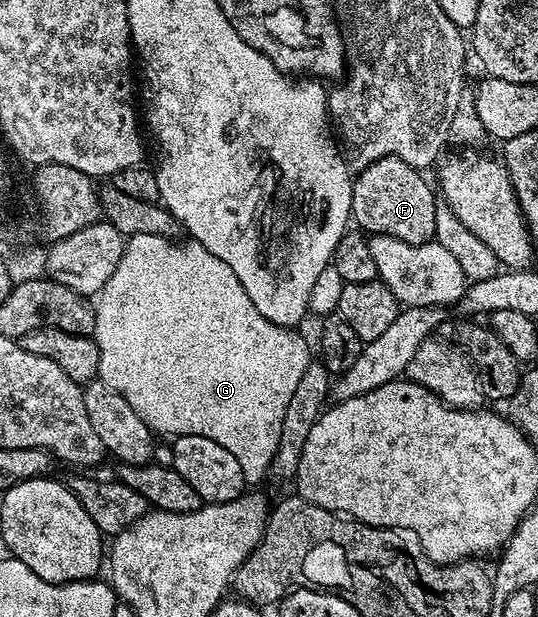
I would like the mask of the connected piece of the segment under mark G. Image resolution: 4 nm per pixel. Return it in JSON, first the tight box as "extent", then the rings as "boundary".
{"extent":[92,234,312,483],"boundary":[[[131,234],[126,238],[126,247],[122,250],[120,260],[94,302],[96,324],[92,337],[100,352],[98,378],[108,384],[108,388],[120,392],[120,396],[124,396],[124,400],[132,404],[136,416],[140,416],[140,420],[144,420],[151,431],[159,435],[172,434],[171,436],[195,434],[214,440],[221,447],[228,448],[232,456],[236,456],[236,464],[240,464],[240,472],[247,483],[258,482],[266,473],[271,473],[274,454],[281,442],[284,412],[288,412],[288,400],[292,400],[292,392],[296,392],[300,376],[304,376],[304,368],[308,368],[312,361],[310,346],[297,334],[297,329],[278,326],[262,315],[256,304],[248,298],[248,292],[244,290],[244,284],[240,282],[236,272],[232,272],[232,268],[228,268],[224,260],[216,260],[216,256],[208,252],[208,248],[196,241],[173,242],[174,240],[164,234]]]}

